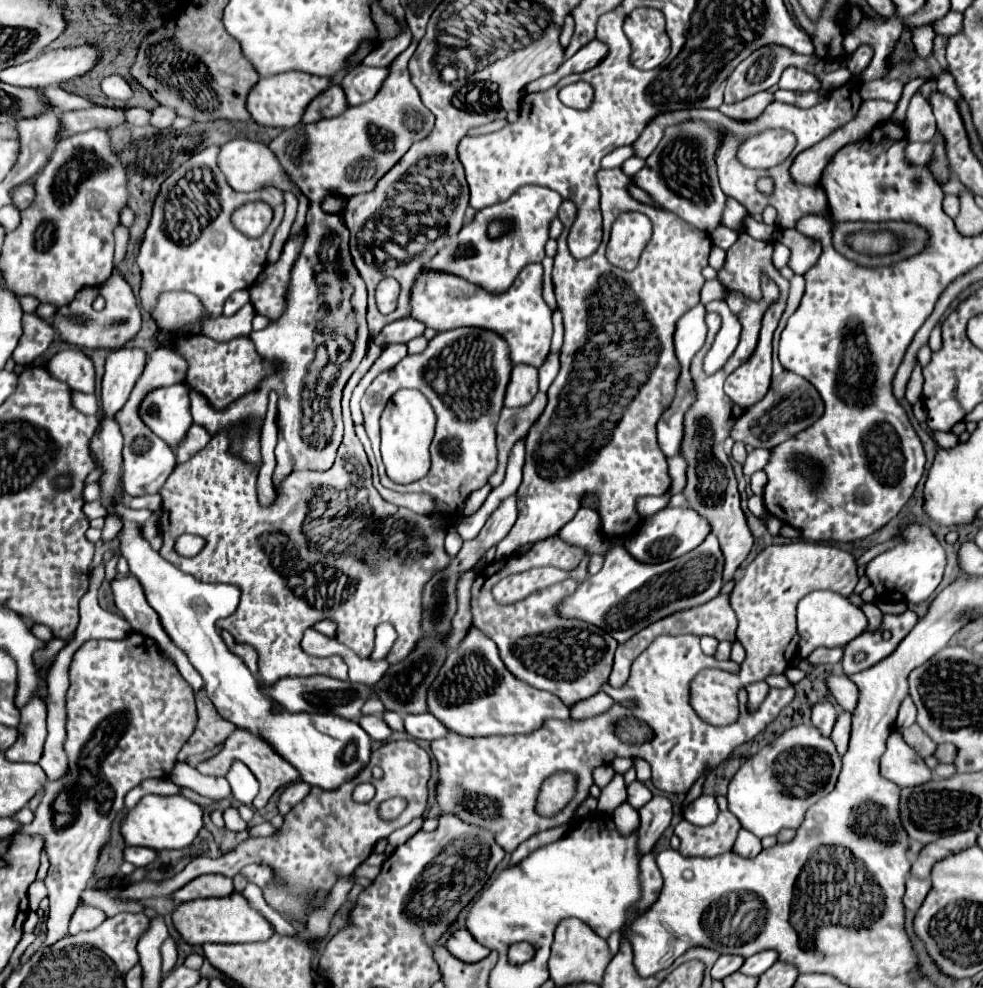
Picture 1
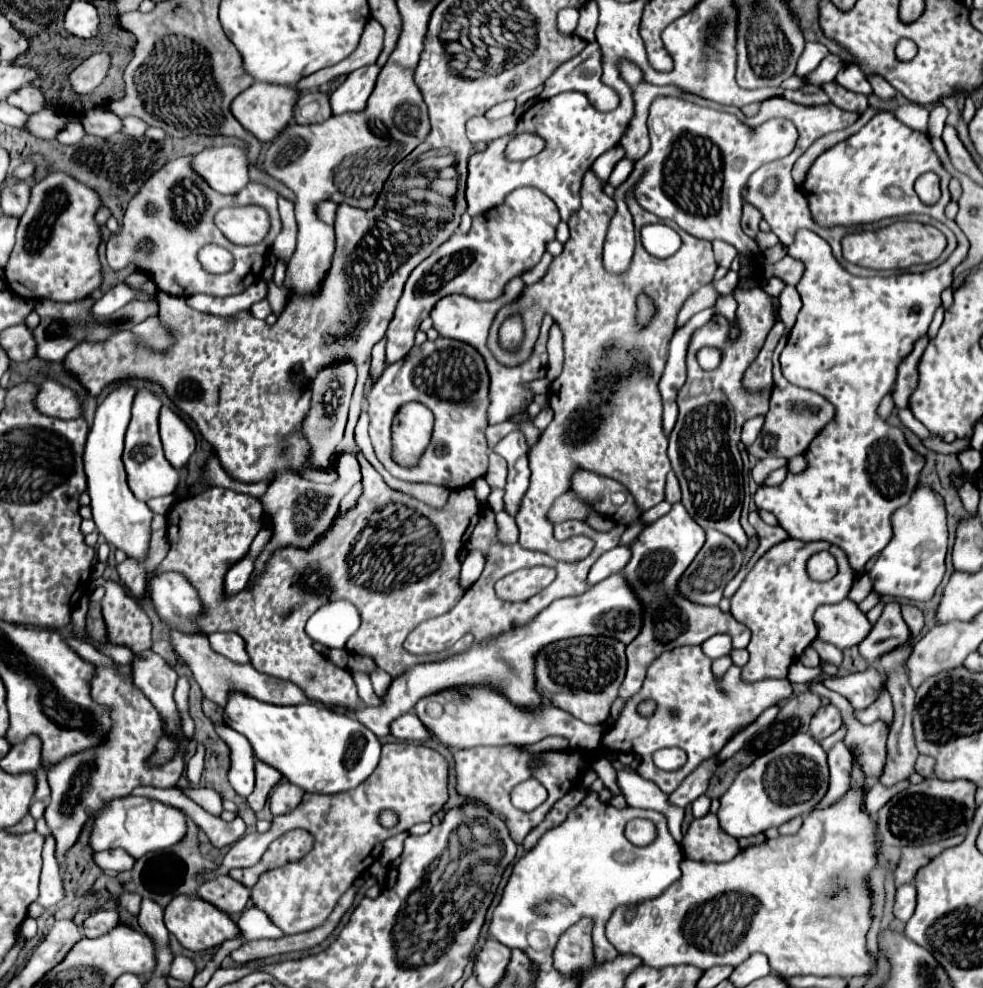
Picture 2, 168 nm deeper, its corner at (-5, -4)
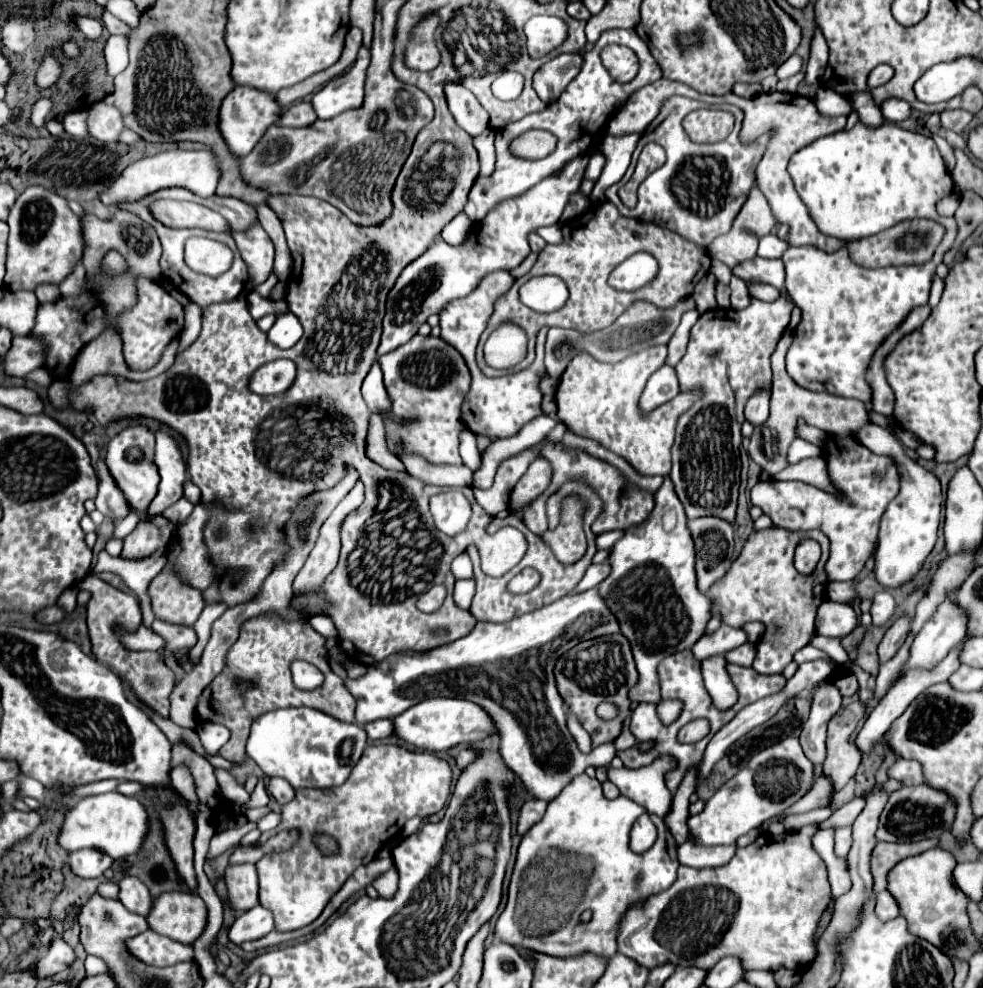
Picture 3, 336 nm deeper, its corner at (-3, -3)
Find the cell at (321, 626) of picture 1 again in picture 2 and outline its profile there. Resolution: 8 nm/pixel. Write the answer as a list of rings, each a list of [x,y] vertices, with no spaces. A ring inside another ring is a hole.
[[[340,600],[328,602],[320,610],[316,610],[306,624],[306,634],[314,642],[320,642],[328,648],[344,650],[348,638],[358,630],[358,626],[358,610],[350,602]]]

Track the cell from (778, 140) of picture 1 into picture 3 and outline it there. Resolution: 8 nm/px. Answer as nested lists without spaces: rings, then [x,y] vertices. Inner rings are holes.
[[[672,97],[664,103],[656,119],[648,125],[648,129],[642,133],[638,141],[638,149],[632,155],[632,163],[618,185],[610,185],[606,189],[606,199],[618,207],[618,211],[624,217],[640,219],[646,223],[656,223],[664,229],[670,229],[678,233],[680,237],[694,241],[700,247],[708,247],[710,241],[720,237],[722,233],[730,231],[730,225],[734,223],[736,213],[742,209],[744,201],[748,199],[748,193],[756,181],[756,165],[762,159],[766,151],[768,137],[758,137],[754,143],[742,143],[740,141],[740,127],[742,127],[742,111],[734,105],[722,105],[720,109],[730,111],[736,117],[734,131],[728,135],[728,139],[714,143],[714,145],[694,145],[682,129],[682,119],[686,113],[706,107],[700,101],[692,101],[686,97]],[[646,143],[658,143],[666,149],[668,161],[650,173],[638,187],[638,203],[634,209],[626,209],[622,201],[618,199],[618,189],[630,179],[638,153]]]

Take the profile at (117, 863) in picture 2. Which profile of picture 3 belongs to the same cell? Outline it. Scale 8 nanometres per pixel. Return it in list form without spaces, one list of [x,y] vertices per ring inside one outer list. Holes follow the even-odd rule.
[[[82,849],[68,855],[70,871],[80,879],[96,879],[112,865],[112,859],[96,849]]]

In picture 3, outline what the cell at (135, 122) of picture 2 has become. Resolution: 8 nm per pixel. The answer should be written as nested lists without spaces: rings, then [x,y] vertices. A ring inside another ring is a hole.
[[[98,101],[88,109],[88,133],[102,143],[114,143],[124,129],[122,115],[114,105]]]

